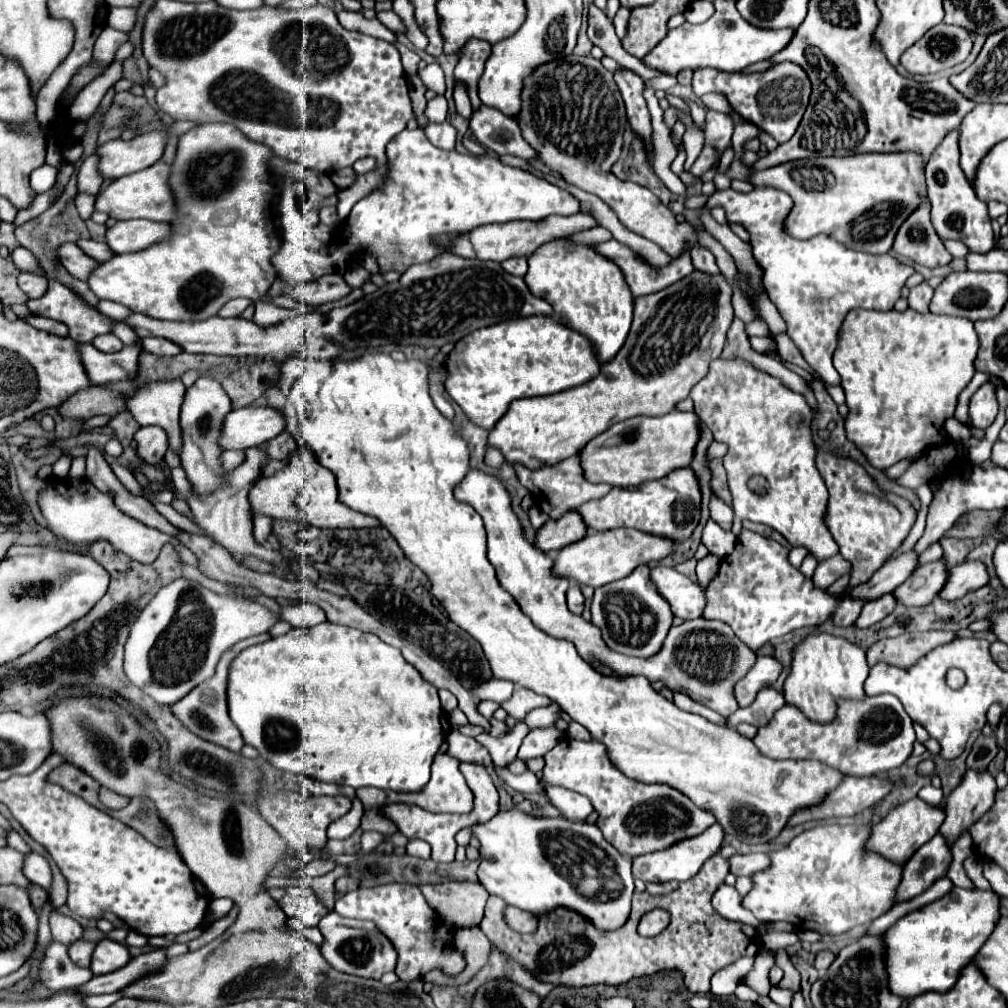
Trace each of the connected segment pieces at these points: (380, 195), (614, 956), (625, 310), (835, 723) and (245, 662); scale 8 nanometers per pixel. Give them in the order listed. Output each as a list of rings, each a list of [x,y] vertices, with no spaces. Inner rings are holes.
[[[419,127],[405,129],[387,145],[387,175],[383,177],[383,185],[355,203],[343,221],[343,231],[329,241],[325,253],[301,253],[295,245],[285,243],[273,255],[271,263],[287,287],[337,273],[337,269],[345,269],[345,259],[353,259],[359,253],[371,253],[377,259],[379,275],[387,271],[403,273],[413,263],[431,261],[447,251],[443,245],[433,243],[433,235],[469,233],[487,223],[515,219],[541,221],[549,215],[573,215],[577,211],[579,205],[569,193],[523,169],[501,165],[495,157],[437,149]]]
[[[721,855],[711,857],[701,873],[697,873],[697,877],[693,877],[693,881],[685,881],[679,883],[679,887],[667,895],[649,895],[645,893],[635,893],[633,895],[633,911],[629,921],[619,927],[617,931],[601,931],[597,929],[593,923],[589,923],[589,919],[585,919],[583,915],[575,913],[573,909],[553,909],[545,915],[541,915],[539,927],[535,933],[523,935],[523,933],[515,933],[503,917],[505,911],[505,901],[501,901],[501,897],[489,897],[487,905],[485,905],[485,917],[481,921],[481,929],[483,933],[489,937],[489,941],[497,947],[501,947],[509,957],[513,957],[515,961],[519,961],[525,969],[529,969],[533,975],[537,975],[541,981],[549,981],[553,985],[571,985],[571,987],[585,987],[585,985],[597,985],[597,983],[607,983],[607,985],[621,985],[631,981],[633,977],[643,977],[643,975],[653,975],[665,969],[679,969],[685,975],[685,985],[691,993],[707,993],[709,991],[709,979],[713,977],[715,971],[719,971],[721,967],[737,961],[739,957],[747,955],[747,949],[757,949],[757,937],[755,931],[753,935],[747,935],[747,929],[743,923],[737,921],[729,921],[723,919],[711,903],[711,895],[715,893],[715,889],[724,883],[725,877],[729,873],[729,861]],[[651,909],[665,909],[671,913],[671,921],[669,925],[655,937],[641,937],[637,933],[637,925],[639,919],[651,911]]]
[[[569,239],[541,245],[541,249],[529,257],[525,283],[535,297],[545,299],[553,307],[557,319],[591,339],[599,363],[619,353],[631,327],[633,293],[625,283],[623,271],[611,259],[597,253],[593,245],[573,243]]]
[[[875,695],[861,701],[837,701],[837,717],[829,723],[807,719],[797,707],[783,705],[779,717],[759,727],[753,743],[771,759],[817,759],[845,775],[869,777],[891,771],[911,755],[915,731],[901,701],[893,695]]]
[[[329,621],[315,625],[311,629],[291,629],[285,635],[273,637],[265,643],[259,643],[255,647],[249,647],[241,651],[229,667],[229,685],[227,685],[227,705],[229,705],[229,717],[239,727],[243,739],[247,745],[255,747],[263,761],[271,763],[273,767],[293,773],[293,775],[307,775],[317,781],[325,783],[337,783],[337,785],[349,785],[353,789],[359,787],[379,787],[379,789],[393,789],[393,791],[421,791],[429,783],[429,769],[433,763],[435,753],[439,751],[441,743],[451,731],[449,717],[441,709],[437,689],[423,681],[419,671],[405,661],[399,649],[383,643],[373,633],[363,633],[359,629],[333,625]]]

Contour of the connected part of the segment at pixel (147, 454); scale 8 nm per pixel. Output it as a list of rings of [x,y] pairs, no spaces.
[[[141,427],[135,433],[137,453],[143,461],[157,465],[169,449],[169,437],[161,427]]]

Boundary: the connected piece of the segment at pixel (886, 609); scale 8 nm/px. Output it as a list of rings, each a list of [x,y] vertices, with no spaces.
[[[887,593],[887,595],[881,595],[879,599],[873,599],[865,605],[865,609],[861,611],[861,619],[857,619],[857,627],[865,629],[881,619],[885,619],[893,609],[897,607],[897,599],[893,597],[893,593]]]

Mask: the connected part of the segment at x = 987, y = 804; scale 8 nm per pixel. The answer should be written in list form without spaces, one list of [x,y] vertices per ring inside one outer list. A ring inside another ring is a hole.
[[[969,771],[965,773],[961,785],[945,801],[947,803],[947,807],[945,807],[947,819],[941,825],[941,835],[945,837],[945,841],[947,841],[949,847],[961,837],[963,831],[967,831],[971,825],[975,825],[993,807],[993,803],[995,803],[995,791],[997,791],[995,779],[987,771],[985,771],[985,777],[977,777],[977,773],[969,773]]]

